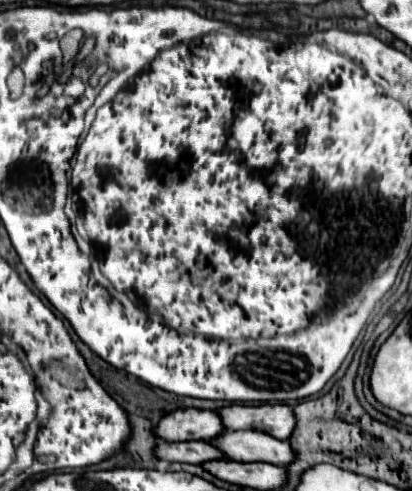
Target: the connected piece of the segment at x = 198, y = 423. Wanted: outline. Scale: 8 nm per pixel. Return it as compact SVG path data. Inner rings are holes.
M185 408L165 414L155 426L157 438L167 442L187 442L187 440L211 440L219 436L225 428L215 412Z

